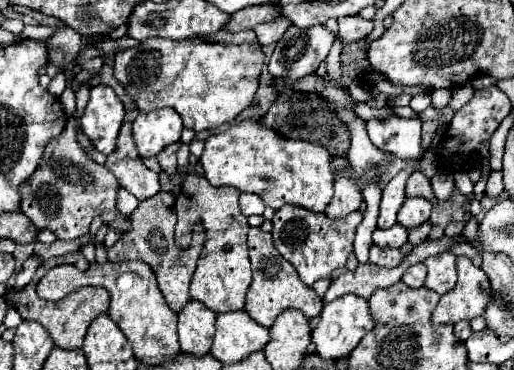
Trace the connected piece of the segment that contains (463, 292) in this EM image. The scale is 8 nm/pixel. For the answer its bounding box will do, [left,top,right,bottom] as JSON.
[432,257,490,325]

